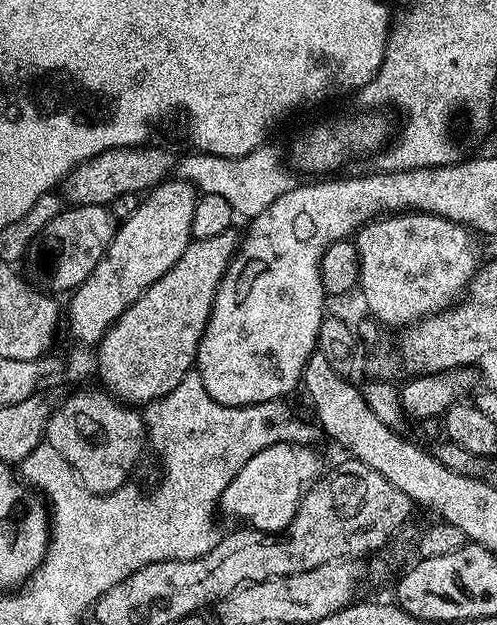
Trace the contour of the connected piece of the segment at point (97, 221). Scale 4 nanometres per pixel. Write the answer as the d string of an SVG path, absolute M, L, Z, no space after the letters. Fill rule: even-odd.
M70 205L56 215L30 240L24 258L24 276L31 285L51 295L69 294L77 289L88 275L100 263L104 251L108 251L108 243L112 243L114 232L119 222L114 220L113 213L104 205Z

